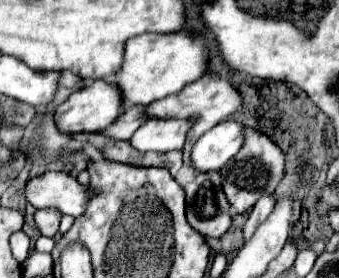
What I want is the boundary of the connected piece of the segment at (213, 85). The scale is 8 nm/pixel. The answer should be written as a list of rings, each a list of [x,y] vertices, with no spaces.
[[[206,72],[202,78],[186,84],[182,88],[182,92],[178,94],[172,94],[172,96],[166,96],[154,104],[148,106],[148,116],[154,116],[154,118],[192,118],[194,114],[198,114],[198,122],[190,128],[188,132],[188,138],[186,138],[186,144],[184,144],[184,164],[186,166],[192,166],[192,160],[190,160],[190,154],[192,154],[192,146],[196,144],[196,140],[206,132],[210,130],[214,124],[230,118],[234,112],[238,112],[242,108],[242,94],[230,84],[228,78],[222,78],[220,74],[216,72]]]

